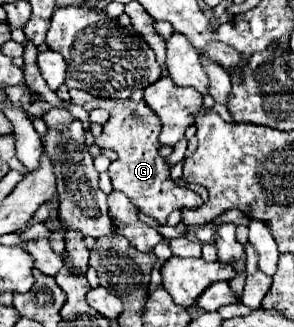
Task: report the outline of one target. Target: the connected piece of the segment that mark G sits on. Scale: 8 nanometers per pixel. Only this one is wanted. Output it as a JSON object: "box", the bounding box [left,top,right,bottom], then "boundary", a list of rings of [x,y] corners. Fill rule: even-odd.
{"box":[96,104,202,224],"boundary":[[[102,104],[102,108],[108,110],[110,124],[122,124],[122,134],[102,134],[100,138],[96,138],[96,144],[100,148],[110,148],[118,154],[118,158],[108,168],[114,190],[124,192],[140,212],[156,218],[160,224],[166,222],[166,216],[172,210],[202,204],[202,198],[194,190],[170,182],[170,170],[164,164],[164,158],[158,154],[160,118],[146,104]]]}

